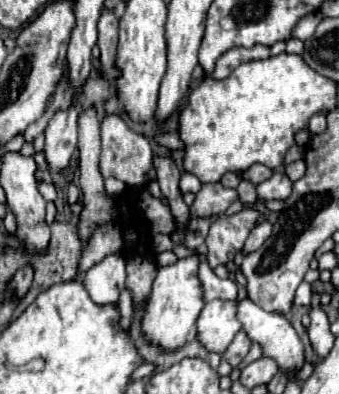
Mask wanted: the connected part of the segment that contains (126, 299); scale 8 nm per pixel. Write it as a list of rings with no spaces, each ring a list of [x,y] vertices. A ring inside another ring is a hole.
[[[122,290],[120,294],[120,302],[118,302],[118,308],[120,308],[120,314],[122,314],[122,328],[130,328],[130,320],[132,320],[132,314],[134,314],[134,302],[132,302],[132,292],[130,290]]]

